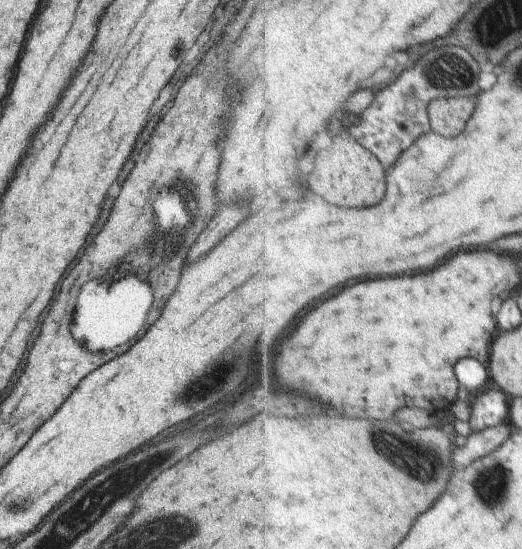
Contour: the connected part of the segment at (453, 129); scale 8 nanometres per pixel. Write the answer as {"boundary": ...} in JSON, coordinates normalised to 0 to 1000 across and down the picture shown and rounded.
{"boundary":[[[847,177],[822,193],[826,231],[847,248],[881,248],[912,200],[910,180],[893,177]]]}

